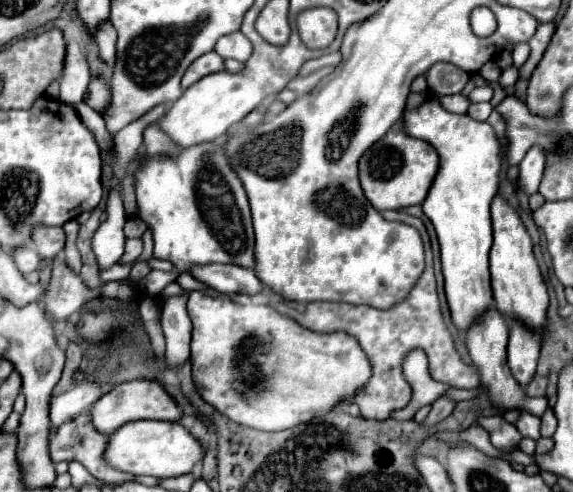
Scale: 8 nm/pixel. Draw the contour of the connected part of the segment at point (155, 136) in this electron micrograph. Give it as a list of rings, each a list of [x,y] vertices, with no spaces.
[[[151,123],[145,131],[143,131],[143,149],[149,155],[175,155],[177,147],[171,143],[171,139],[167,139],[167,135],[163,131],[159,131],[159,123]]]

